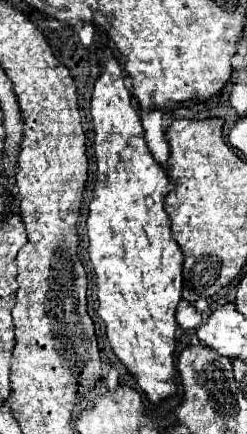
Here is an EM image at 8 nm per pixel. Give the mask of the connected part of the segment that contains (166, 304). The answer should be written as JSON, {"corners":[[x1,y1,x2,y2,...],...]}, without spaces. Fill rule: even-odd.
{"corners":[[100,45,96,49,98,63,102,73,94,83,92,91,92,121,94,121,94,151,98,163,98,175,94,185,94,197,90,201,88,211,88,253,96,273,98,285,98,315,106,323,106,335,112,345,116,357,126,365,126,369,138,379,140,389,148,395,150,401,158,403,176,393,176,377,174,377,174,331,176,323,176,307,182,295,182,251,178,243,172,239,170,217,164,211,164,199,170,191,178,187,178,183,168,175,168,169,160,165,146,141,144,127,140,123,138,111,132,107,132,95,124,85,124,73,118,65,112,49]]}

